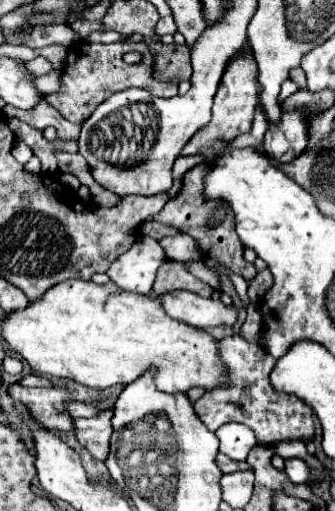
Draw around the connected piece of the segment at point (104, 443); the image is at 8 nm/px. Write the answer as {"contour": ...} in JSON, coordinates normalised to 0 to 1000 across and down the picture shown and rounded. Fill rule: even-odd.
{"contour":[[[316,800],[299,812],[269,816],[269,820],[221,820],[221,828],[227,828],[227,859],[293,902],[322,898],[328,855],[334,855],[334,828],[328,828],[334,812],[340,812],[340,804]]]}

